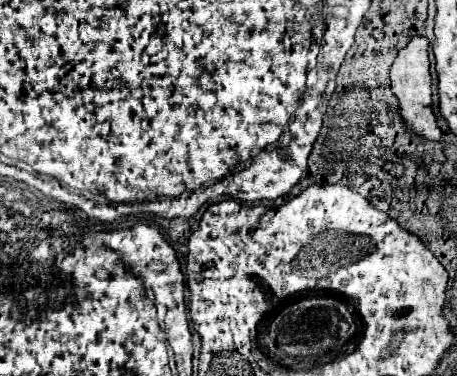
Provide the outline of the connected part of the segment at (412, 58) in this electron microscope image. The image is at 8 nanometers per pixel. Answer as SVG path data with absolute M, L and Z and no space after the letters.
M411 37L407 47L403 47L391 67L391 89L395 97L399 99L401 107L401 117L407 121L413 133L439 141L441 139L441 129L437 125L437 117L431 107L431 73L429 73L429 41L425 37Z

